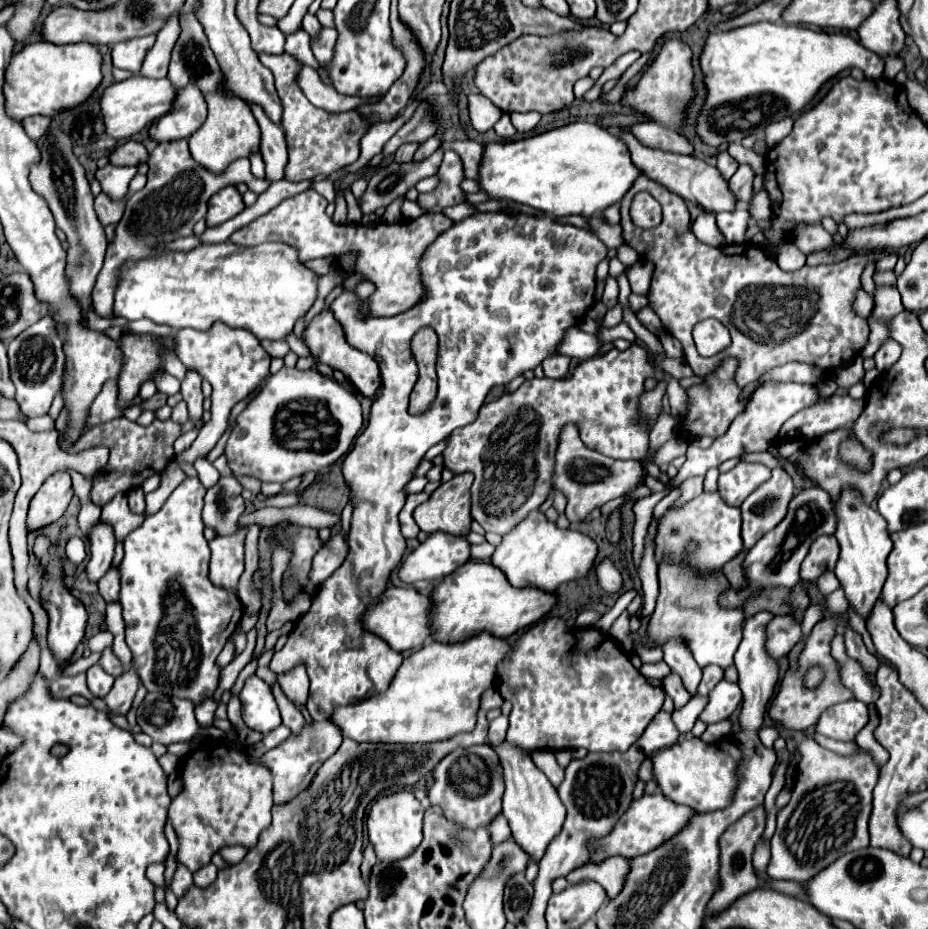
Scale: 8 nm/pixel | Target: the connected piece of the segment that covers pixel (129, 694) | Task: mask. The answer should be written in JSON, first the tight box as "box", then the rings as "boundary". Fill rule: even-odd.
{"box":[104,669,140,715],"boundary":[[[126,669],[124,675],[120,675],[114,681],[112,691],[104,697],[110,713],[114,713],[114,715],[126,715],[130,711],[134,695],[136,695],[136,689],[138,689],[138,681],[140,679],[138,679],[138,675],[136,675],[134,669]]]}

